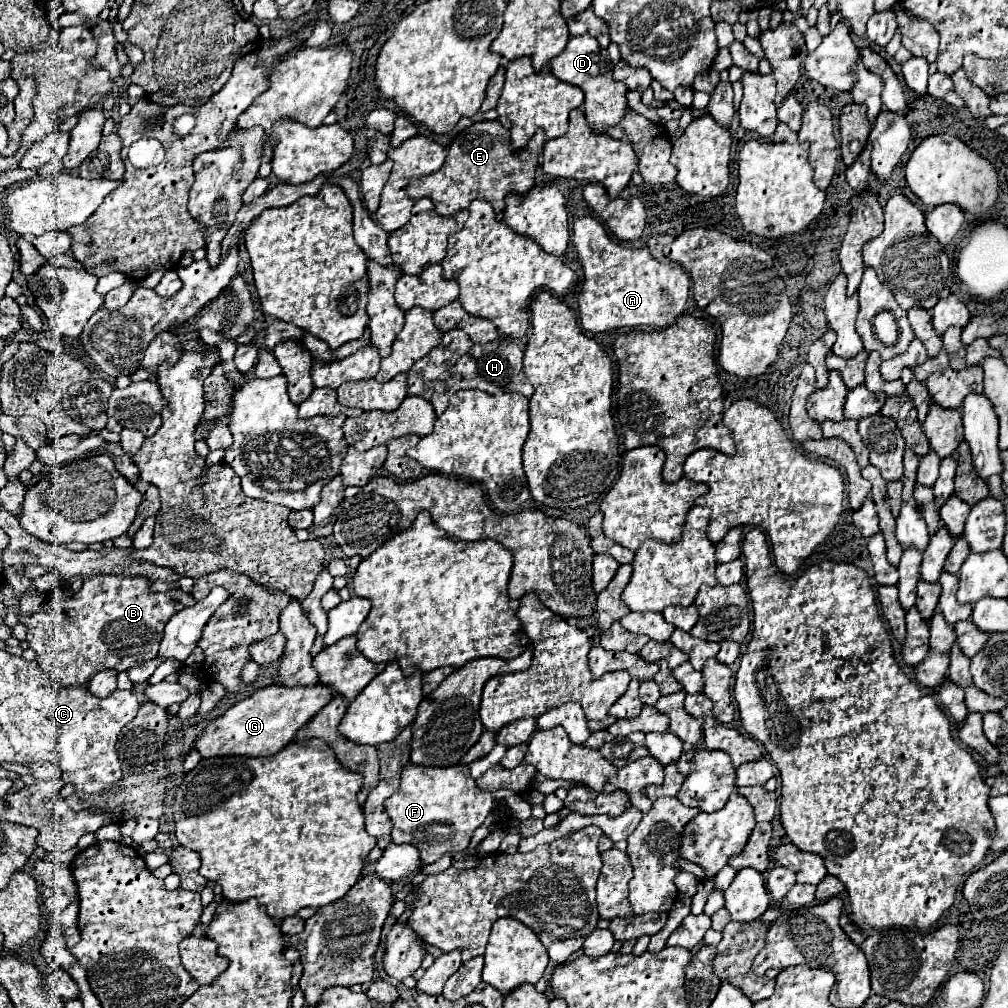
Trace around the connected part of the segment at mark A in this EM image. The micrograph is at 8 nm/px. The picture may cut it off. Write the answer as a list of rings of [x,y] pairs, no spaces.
[[[578,218],[572,226],[572,242],[584,266],[584,286],[578,296],[584,330],[598,334],[636,326],[666,328],[682,316],[688,302],[690,278],[678,264],[654,260],[648,248],[626,250],[604,232],[602,222],[596,218]]]

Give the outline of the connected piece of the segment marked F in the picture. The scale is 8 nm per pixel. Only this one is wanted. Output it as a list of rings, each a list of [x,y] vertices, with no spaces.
[[[408,764],[408,768],[402,770],[400,788],[384,802],[384,810],[394,822],[392,842],[416,846],[420,850],[420,862],[432,864],[442,858],[442,854],[466,850],[474,830],[480,828],[494,810],[494,798],[490,792],[476,786],[466,764],[448,768]]]

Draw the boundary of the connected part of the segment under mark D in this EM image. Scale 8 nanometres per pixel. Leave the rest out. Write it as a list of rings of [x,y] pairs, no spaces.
[[[590,34],[570,38],[564,52],[550,60],[550,68],[552,68],[552,74],[556,78],[560,78],[560,80],[564,80],[572,86],[582,88],[582,92],[586,96],[584,114],[586,114],[586,120],[588,120],[590,128],[596,134],[606,134],[606,130],[610,126],[616,126],[624,118],[624,114],[628,110],[628,100],[626,100],[628,88],[624,86],[624,82],[616,82],[612,78],[614,64],[608,56],[608,50],[602,50],[598,46],[596,38],[592,38]]]

